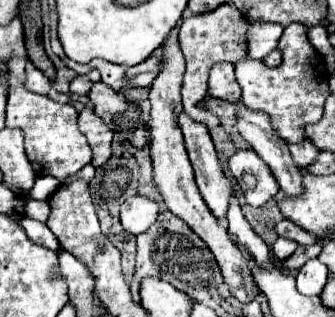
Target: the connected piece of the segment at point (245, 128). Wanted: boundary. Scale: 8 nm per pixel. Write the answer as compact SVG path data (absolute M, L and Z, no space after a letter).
M237 102L239 108L239 134L253 146L253 150L261 156L261 160L271 168L273 176L277 178L281 190L287 196L299 196L303 192L301 184L301 168L293 162L287 142L273 132L269 124L269 116L263 112L249 112L243 102Z

